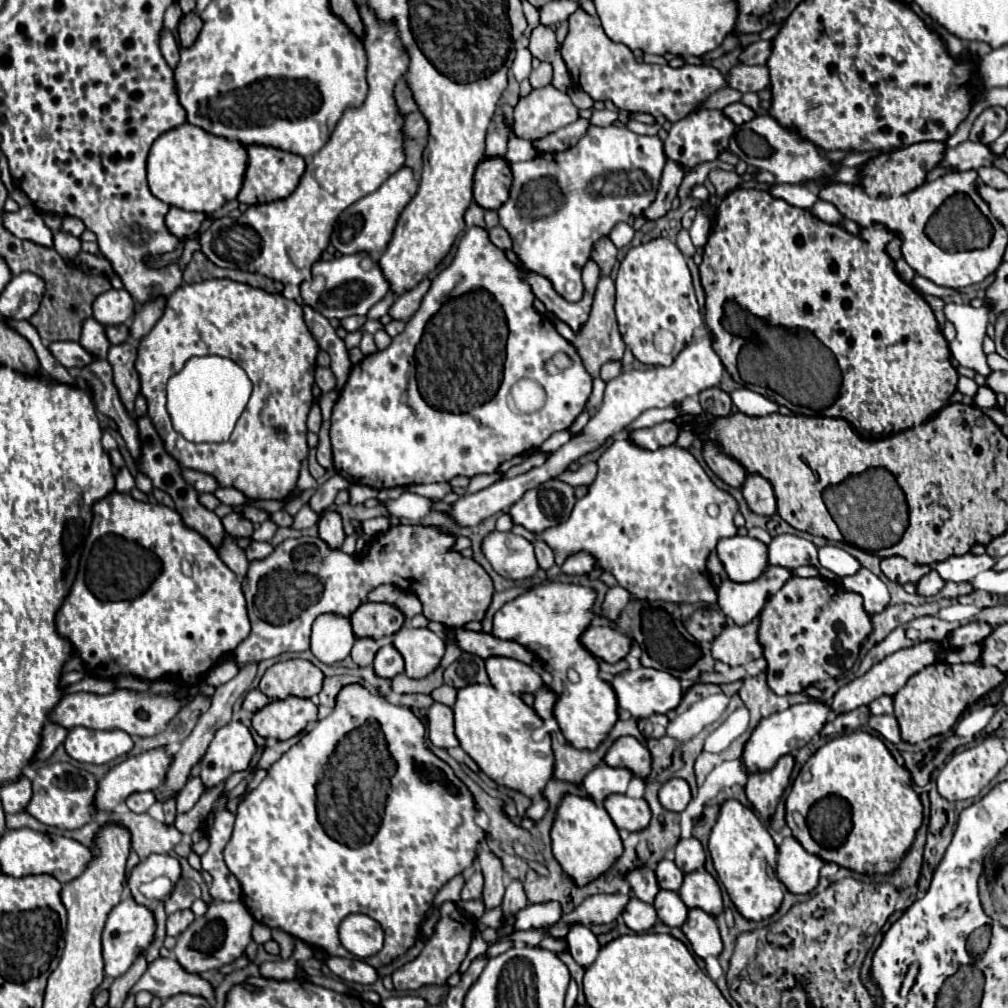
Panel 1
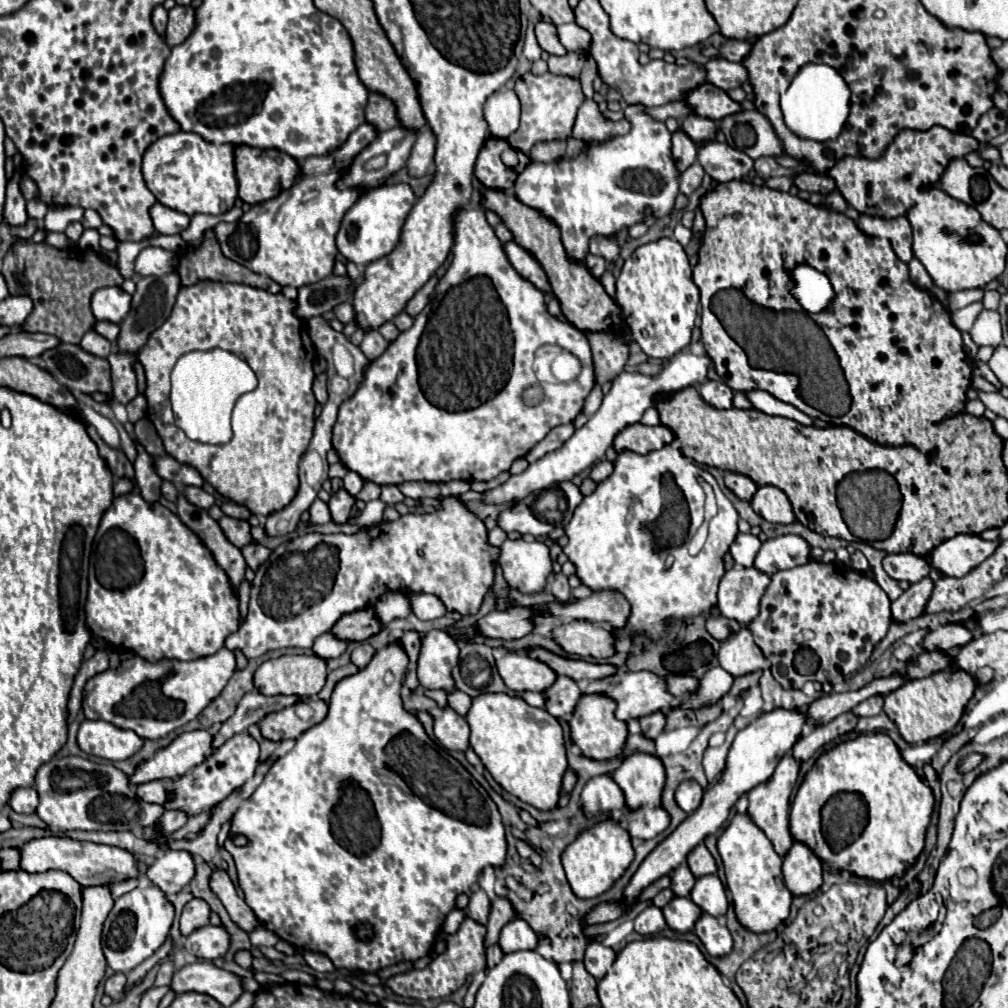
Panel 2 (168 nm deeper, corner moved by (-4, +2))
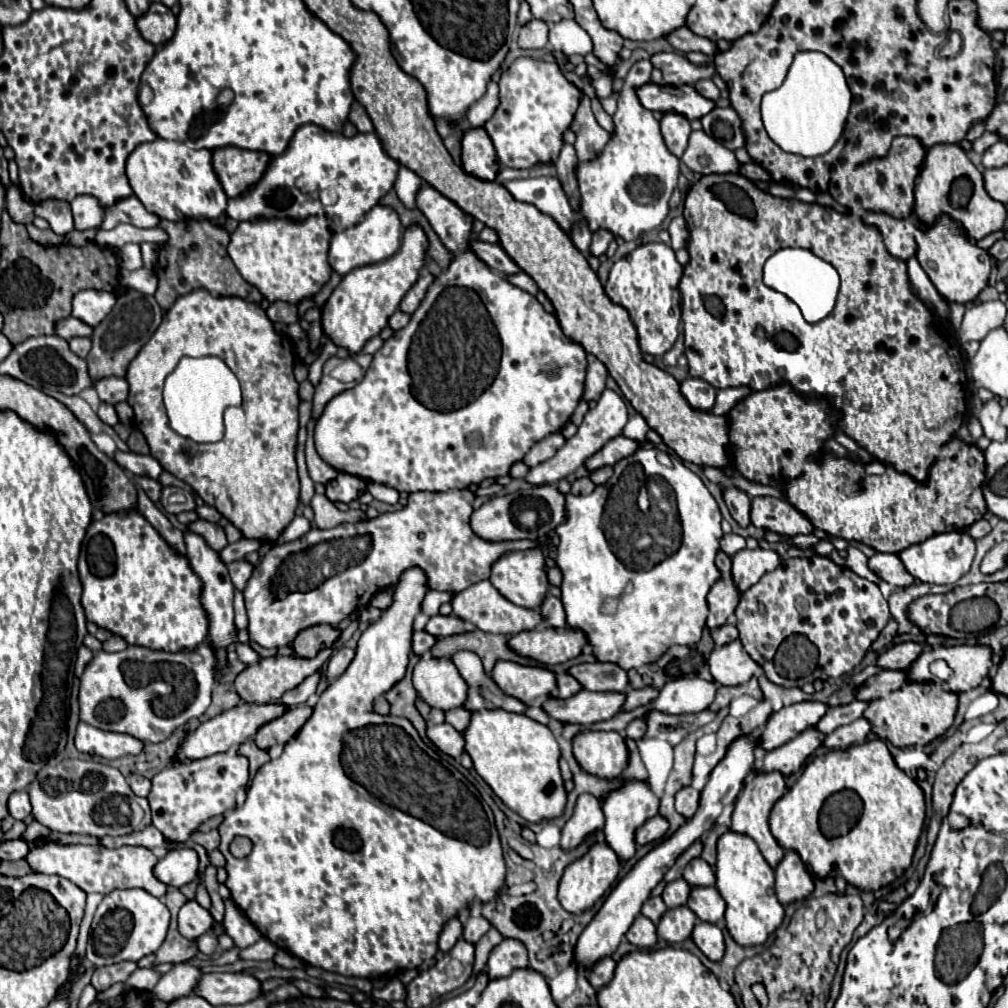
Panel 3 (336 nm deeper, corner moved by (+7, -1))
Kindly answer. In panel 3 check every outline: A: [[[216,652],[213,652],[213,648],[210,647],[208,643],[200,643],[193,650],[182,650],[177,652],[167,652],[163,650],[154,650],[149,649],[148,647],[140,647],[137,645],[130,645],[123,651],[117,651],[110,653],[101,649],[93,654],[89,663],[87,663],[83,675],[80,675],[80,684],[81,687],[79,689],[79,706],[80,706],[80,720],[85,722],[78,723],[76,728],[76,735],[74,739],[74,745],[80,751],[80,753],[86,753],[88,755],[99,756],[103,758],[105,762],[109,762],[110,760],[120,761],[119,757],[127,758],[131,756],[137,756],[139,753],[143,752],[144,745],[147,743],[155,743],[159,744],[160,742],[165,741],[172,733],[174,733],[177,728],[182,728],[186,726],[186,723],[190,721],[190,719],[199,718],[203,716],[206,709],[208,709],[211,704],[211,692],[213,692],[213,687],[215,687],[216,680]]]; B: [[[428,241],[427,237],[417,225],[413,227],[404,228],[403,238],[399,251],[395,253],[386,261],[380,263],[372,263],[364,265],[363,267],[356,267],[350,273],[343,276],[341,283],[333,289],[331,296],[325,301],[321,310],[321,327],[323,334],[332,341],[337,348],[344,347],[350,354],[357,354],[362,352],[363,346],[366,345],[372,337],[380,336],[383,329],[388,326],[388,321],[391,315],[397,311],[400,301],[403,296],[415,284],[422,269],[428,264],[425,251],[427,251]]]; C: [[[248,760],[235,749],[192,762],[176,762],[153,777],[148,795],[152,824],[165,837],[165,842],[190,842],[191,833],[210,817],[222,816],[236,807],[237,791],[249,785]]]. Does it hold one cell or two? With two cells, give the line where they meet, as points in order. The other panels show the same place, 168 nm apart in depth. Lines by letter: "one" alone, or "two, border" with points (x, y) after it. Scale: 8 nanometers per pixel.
A: two, border (84, 722), (88, 722), (98, 728), (132, 734), (146, 743)
B: one
C: one

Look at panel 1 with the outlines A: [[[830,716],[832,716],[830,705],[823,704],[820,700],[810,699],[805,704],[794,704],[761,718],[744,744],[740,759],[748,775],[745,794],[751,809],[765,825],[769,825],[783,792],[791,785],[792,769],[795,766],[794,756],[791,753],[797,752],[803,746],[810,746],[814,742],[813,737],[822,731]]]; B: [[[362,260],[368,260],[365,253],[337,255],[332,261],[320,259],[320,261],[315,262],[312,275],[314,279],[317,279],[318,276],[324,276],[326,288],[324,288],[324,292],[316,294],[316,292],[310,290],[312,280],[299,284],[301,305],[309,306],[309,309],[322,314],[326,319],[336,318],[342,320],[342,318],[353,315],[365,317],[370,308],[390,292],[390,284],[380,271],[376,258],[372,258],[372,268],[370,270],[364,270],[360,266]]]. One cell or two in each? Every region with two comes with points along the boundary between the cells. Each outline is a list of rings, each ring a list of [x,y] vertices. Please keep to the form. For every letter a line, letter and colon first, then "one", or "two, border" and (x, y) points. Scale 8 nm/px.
A: two, border (790, 754), (782, 755), (769, 769), (748, 775)
B: one

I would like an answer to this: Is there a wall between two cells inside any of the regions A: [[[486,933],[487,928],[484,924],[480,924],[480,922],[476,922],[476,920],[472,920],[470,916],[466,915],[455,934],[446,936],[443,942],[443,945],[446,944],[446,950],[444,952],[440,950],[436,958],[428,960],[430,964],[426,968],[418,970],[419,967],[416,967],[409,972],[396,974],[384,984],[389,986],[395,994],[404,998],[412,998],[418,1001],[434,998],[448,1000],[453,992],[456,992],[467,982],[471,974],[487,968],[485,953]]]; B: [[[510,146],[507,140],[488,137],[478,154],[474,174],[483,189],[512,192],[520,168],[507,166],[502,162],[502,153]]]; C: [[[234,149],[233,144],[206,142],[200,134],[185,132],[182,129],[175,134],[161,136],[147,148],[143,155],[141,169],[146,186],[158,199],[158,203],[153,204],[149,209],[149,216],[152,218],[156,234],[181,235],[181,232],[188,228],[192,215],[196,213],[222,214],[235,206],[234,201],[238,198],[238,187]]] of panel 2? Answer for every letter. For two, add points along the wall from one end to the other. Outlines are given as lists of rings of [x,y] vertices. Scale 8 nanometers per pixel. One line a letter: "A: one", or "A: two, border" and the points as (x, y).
A: one
B: one
C: two, border (158, 203), (163, 203), (177, 211), (182, 211), (190, 217)

